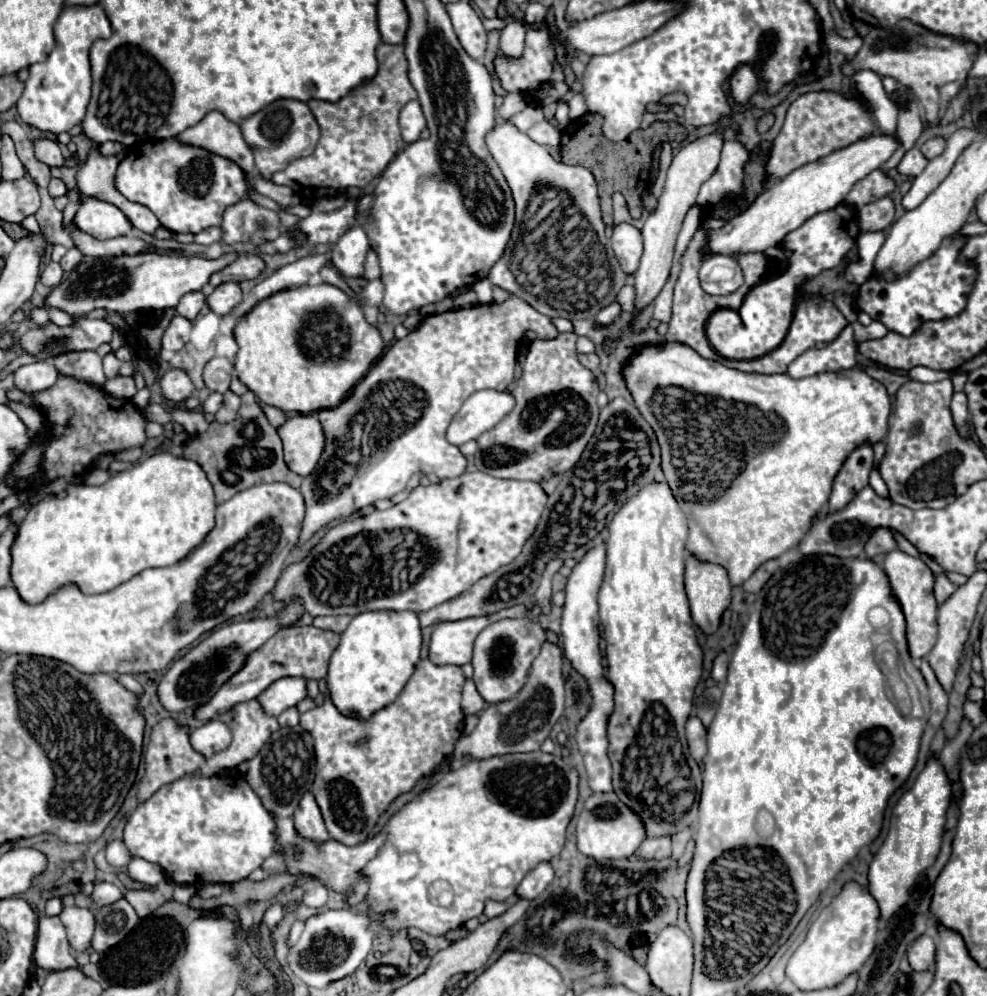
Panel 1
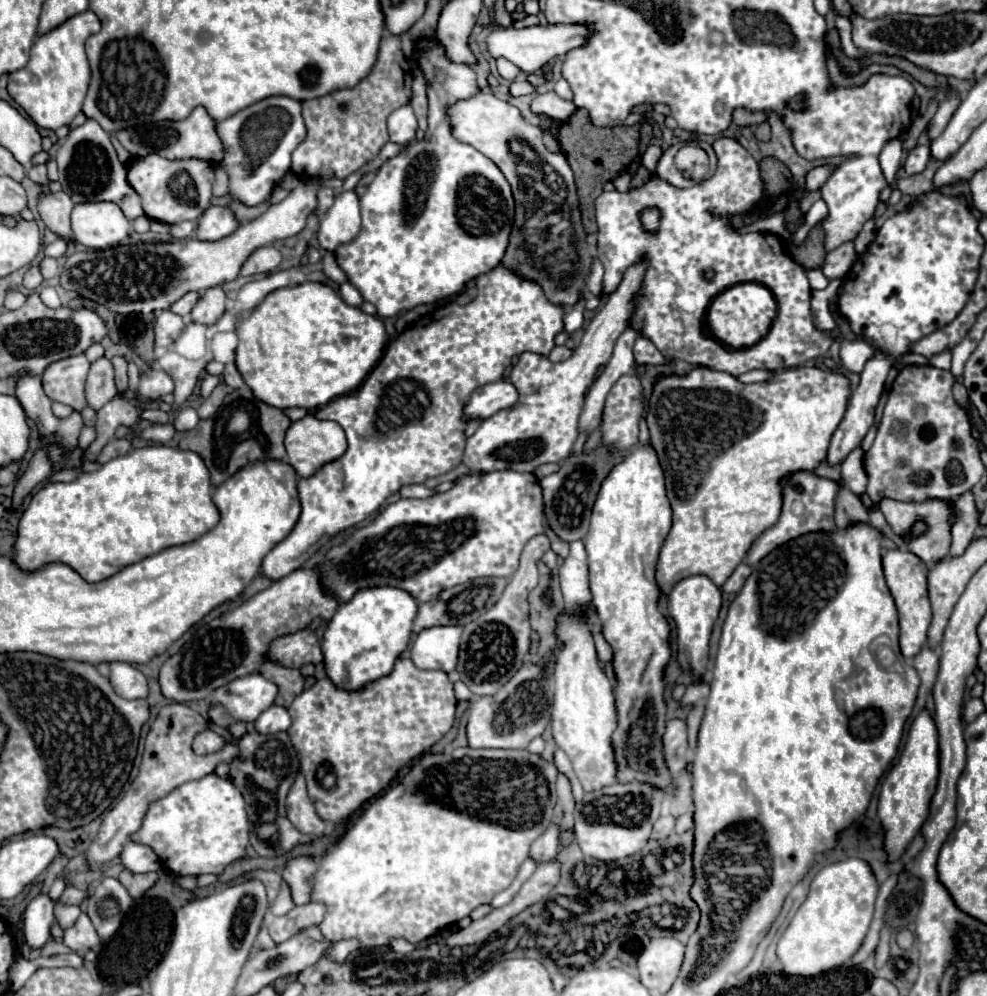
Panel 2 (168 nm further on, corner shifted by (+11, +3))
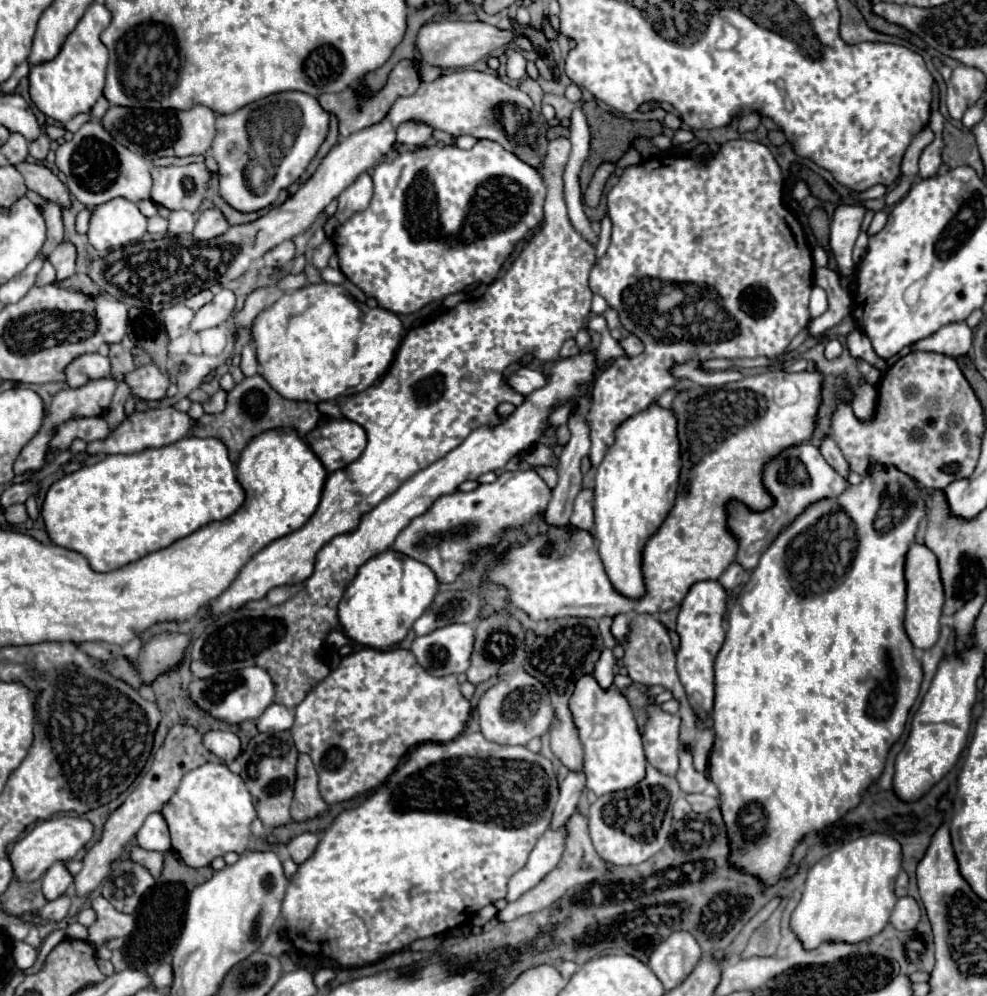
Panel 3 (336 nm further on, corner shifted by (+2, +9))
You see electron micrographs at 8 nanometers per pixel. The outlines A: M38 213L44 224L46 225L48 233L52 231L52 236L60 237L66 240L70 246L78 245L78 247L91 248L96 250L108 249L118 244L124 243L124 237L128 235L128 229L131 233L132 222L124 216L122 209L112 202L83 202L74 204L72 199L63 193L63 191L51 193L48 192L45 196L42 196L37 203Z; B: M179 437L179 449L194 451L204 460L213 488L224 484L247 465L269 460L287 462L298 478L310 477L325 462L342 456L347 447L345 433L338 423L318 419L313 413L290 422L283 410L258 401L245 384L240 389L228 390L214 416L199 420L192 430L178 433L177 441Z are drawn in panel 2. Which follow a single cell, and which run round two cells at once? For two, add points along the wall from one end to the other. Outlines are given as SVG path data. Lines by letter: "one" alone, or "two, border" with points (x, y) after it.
A: two, border (74, 204), (70, 212), (70, 225), (76, 244)
B: two, border (291, 422), (287, 426), (283, 438), (283, 447), (287, 461)

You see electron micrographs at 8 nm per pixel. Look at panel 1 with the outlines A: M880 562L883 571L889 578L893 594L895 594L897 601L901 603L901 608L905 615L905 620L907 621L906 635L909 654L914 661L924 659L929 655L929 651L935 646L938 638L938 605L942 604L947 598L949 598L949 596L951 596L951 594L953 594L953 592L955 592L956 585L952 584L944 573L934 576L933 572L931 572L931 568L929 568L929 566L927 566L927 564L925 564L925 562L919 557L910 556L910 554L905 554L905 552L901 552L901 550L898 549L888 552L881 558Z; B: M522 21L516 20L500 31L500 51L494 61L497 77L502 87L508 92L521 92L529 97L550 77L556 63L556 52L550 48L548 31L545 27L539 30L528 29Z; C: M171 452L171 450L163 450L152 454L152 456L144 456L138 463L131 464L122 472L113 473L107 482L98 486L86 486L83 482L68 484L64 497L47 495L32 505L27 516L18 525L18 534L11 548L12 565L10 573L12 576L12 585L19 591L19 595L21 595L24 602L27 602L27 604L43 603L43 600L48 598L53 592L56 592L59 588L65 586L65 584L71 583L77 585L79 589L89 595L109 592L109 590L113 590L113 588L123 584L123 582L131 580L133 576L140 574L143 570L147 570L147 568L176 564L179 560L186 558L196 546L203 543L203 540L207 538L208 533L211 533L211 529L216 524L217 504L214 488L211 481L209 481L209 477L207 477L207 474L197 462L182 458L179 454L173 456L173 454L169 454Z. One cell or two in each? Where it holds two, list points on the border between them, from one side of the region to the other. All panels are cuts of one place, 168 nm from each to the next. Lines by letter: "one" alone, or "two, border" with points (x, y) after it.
A: two, border (934, 576), (933, 595), (938, 604)
B: two, border (527, 28), (522, 54), (518, 57), (501, 54)
C: one

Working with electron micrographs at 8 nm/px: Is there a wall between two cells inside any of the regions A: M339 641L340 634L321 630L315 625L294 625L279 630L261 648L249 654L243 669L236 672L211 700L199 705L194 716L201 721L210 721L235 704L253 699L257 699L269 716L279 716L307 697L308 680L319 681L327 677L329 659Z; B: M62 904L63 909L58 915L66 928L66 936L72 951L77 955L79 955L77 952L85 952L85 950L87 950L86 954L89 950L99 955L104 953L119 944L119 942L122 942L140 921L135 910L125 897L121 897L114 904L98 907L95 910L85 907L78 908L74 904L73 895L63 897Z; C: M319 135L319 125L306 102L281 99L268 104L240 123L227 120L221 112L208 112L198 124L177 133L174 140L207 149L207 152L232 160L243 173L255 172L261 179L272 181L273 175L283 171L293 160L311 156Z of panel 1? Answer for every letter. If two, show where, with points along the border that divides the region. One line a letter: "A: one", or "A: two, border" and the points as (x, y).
A: two, border (306, 681), (298, 676), (279, 677), (255, 698)
B: two, border (94, 910), (95, 926), (90, 942), (91, 949)
C: two, border (238, 123), (241, 135), (252, 152), (255, 171)

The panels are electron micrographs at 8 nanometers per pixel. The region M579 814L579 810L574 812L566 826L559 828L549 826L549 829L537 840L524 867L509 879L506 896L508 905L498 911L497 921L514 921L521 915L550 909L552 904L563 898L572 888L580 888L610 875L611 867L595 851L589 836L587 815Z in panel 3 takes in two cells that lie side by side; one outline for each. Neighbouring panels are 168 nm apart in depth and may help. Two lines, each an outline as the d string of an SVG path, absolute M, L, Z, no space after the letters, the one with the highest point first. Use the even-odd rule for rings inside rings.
M579 810L574 812L566 824L567 839L561 862L559 862L557 867L555 867L553 871L550 871L536 887L529 889L527 893L524 893L524 895L516 899L516 901L508 902L505 909L498 911L496 915L497 921L514 921L517 917L521 917L521 915L550 909L552 904L561 897L563 898L572 888L580 888L580 886L610 875L611 867L609 867L609 865L603 861L603 858L598 855L597 851L595 851L595 846L589 836L587 815L585 815L585 813L583 813L583 815L579 814Z
M566 826L551 828L537 840L535 848L526 860L524 867L512 875L508 883L508 902L516 901L536 887L545 876L561 862L567 839Z

